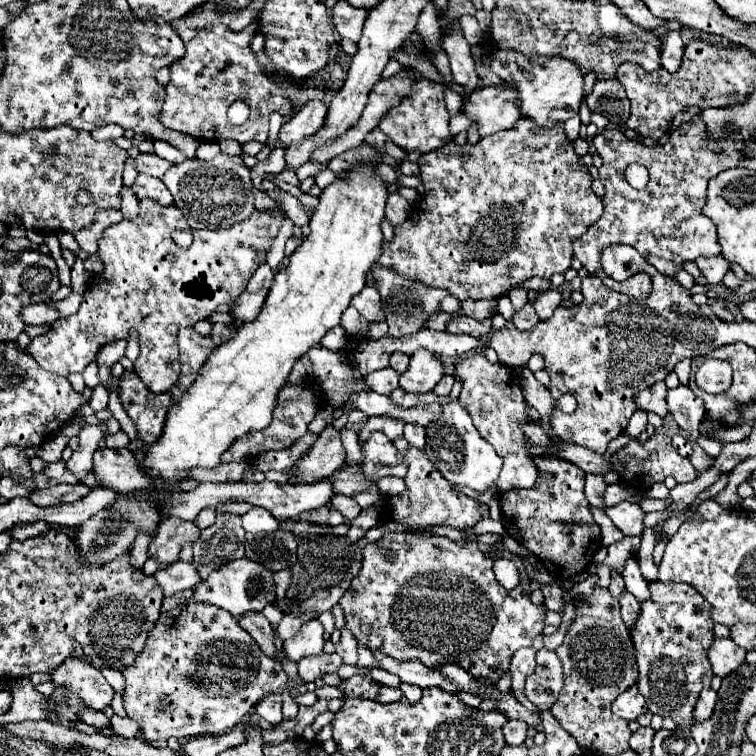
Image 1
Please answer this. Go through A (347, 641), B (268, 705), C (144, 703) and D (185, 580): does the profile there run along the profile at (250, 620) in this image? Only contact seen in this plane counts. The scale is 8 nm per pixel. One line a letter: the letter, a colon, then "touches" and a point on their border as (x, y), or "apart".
A: apart
B: apart
C: touches (256, 642)
D: apart

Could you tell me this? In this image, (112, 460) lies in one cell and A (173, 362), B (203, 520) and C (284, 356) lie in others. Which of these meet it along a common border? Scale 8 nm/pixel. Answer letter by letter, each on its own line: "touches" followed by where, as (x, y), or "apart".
A: apart
B: apart
C: touches (145, 472)

